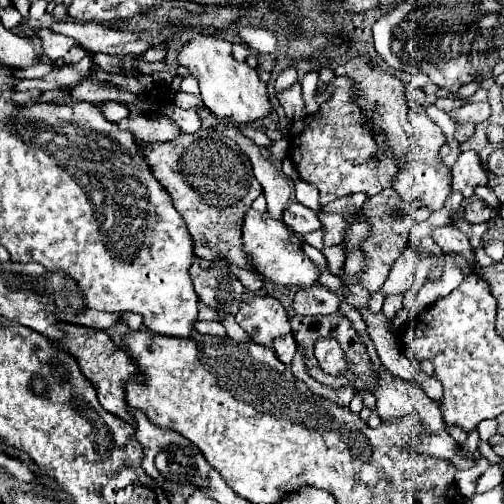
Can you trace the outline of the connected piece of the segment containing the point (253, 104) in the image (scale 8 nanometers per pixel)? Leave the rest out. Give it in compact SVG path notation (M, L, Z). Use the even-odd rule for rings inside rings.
M196 33L190 41L178 49L178 65L186 67L200 83L200 95L204 105L222 117L230 117L236 123L252 123L266 117L272 111L266 85L258 79L256 69L244 61L236 61L232 55L232 43L210 33Z

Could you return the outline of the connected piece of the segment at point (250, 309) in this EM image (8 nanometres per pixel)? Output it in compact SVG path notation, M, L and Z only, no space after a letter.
M254 293L248 299L244 299L236 315L236 321L254 343L266 347L272 347L272 341L276 337L290 333L286 309L276 297L270 295Z

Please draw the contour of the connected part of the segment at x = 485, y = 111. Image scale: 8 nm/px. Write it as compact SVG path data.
M484 101L484 103L472 103L472 105L464 105L464 107L460 107L460 109L456 109L456 111L450 111L448 115L450 115L450 119L452 121L456 121L458 125L462 125L462 123L482 123L482 121L486 121L488 117L490 117L490 105Z

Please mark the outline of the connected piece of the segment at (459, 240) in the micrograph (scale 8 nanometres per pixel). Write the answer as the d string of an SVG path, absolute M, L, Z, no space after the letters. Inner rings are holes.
M456 225L434 227L430 235L432 235L432 239L436 241L436 245L442 247L442 251L448 251L448 253L460 253L460 255L464 255L464 259L466 259L472 267L476 265L472 247L470 247L470 243L468 243L468 237L466 237Z

